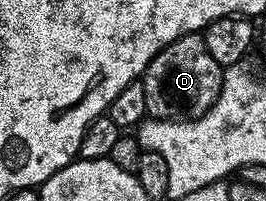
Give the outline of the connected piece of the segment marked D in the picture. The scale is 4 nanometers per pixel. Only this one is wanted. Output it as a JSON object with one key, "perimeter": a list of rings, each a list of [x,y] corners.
{"perimeter":[[[201,34],[181,35],[179,39],[169,43],[163,51],[158,51],[140,76],[140,81],[144,85],[147,116],[151,119],[199,119],[214,104],[220,93],[223,70],[222,64],[215,61],[212,53],[208,53],[205,38]]]}

